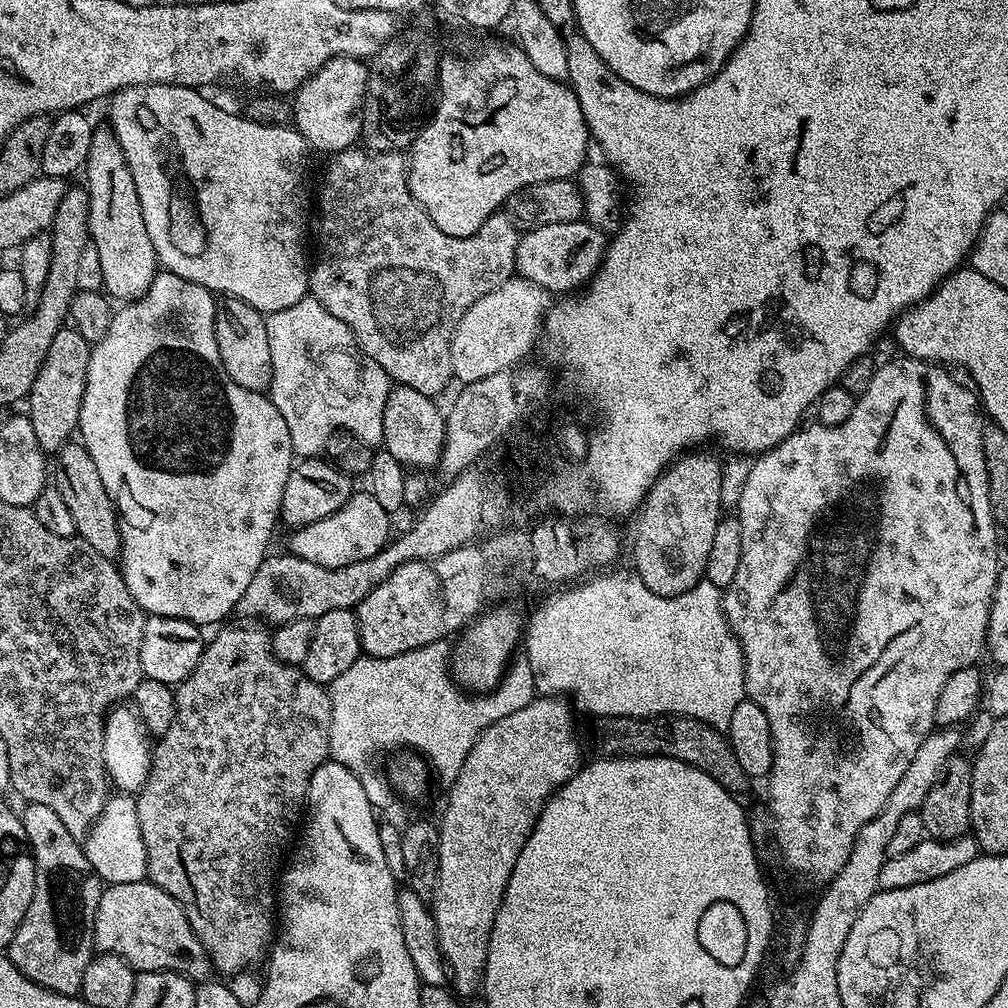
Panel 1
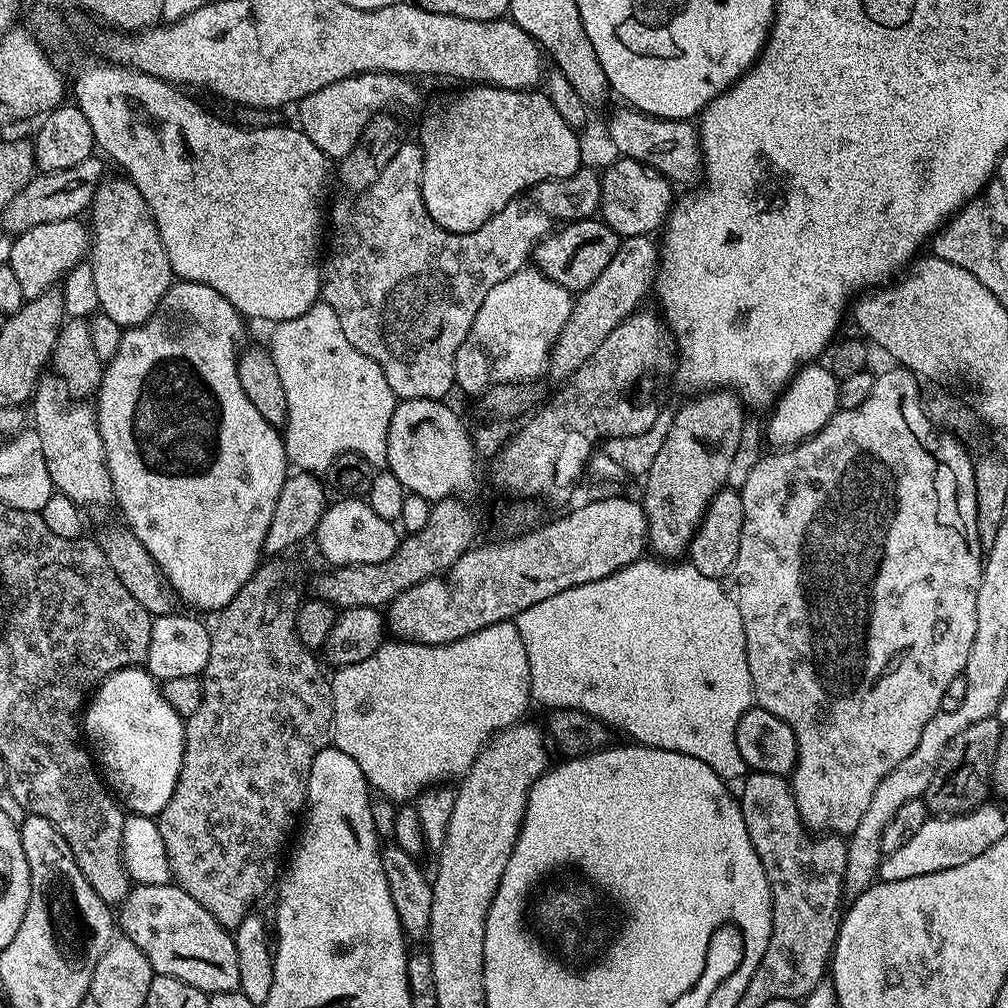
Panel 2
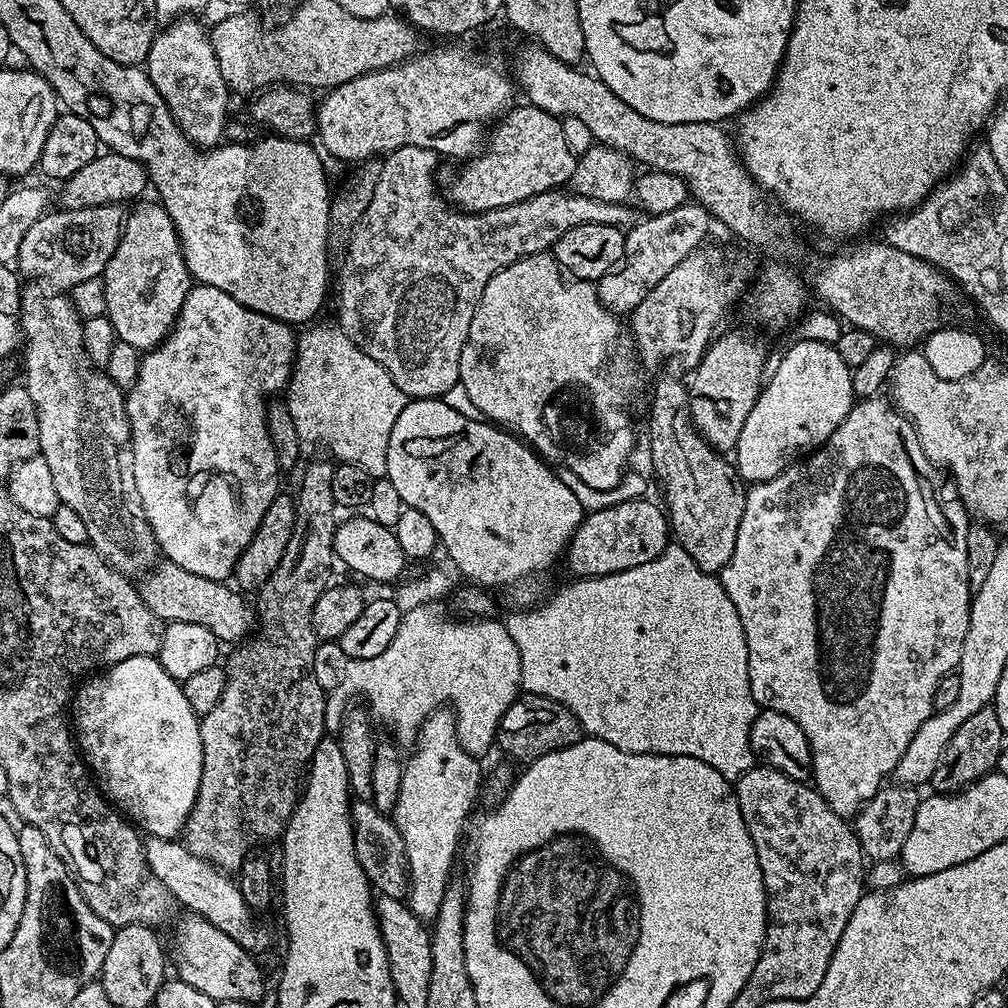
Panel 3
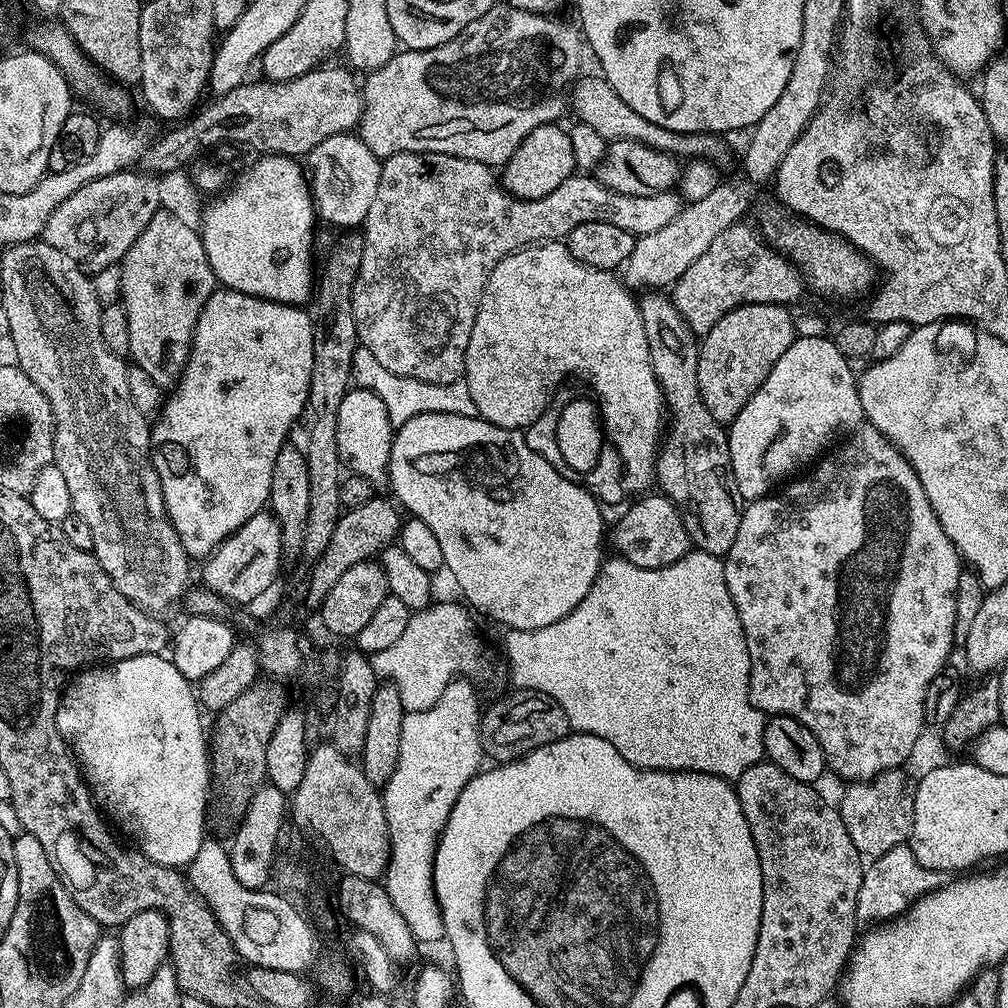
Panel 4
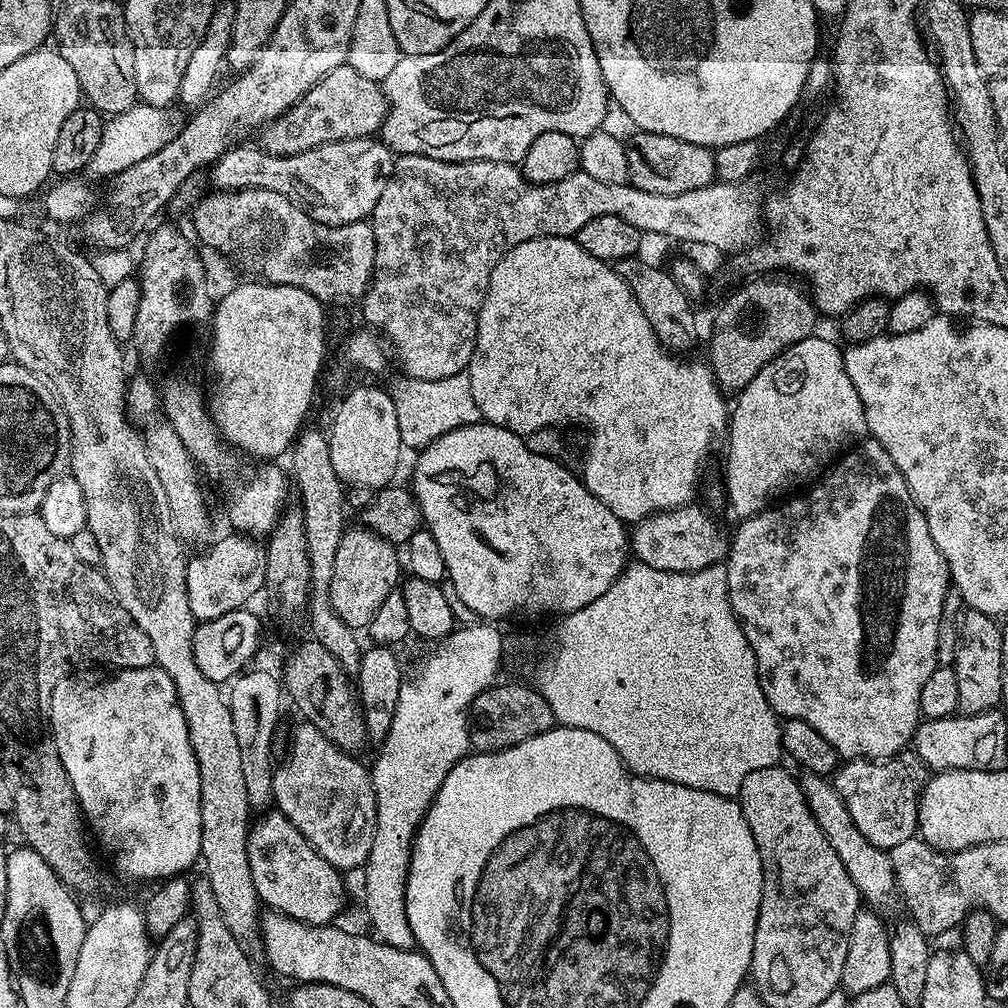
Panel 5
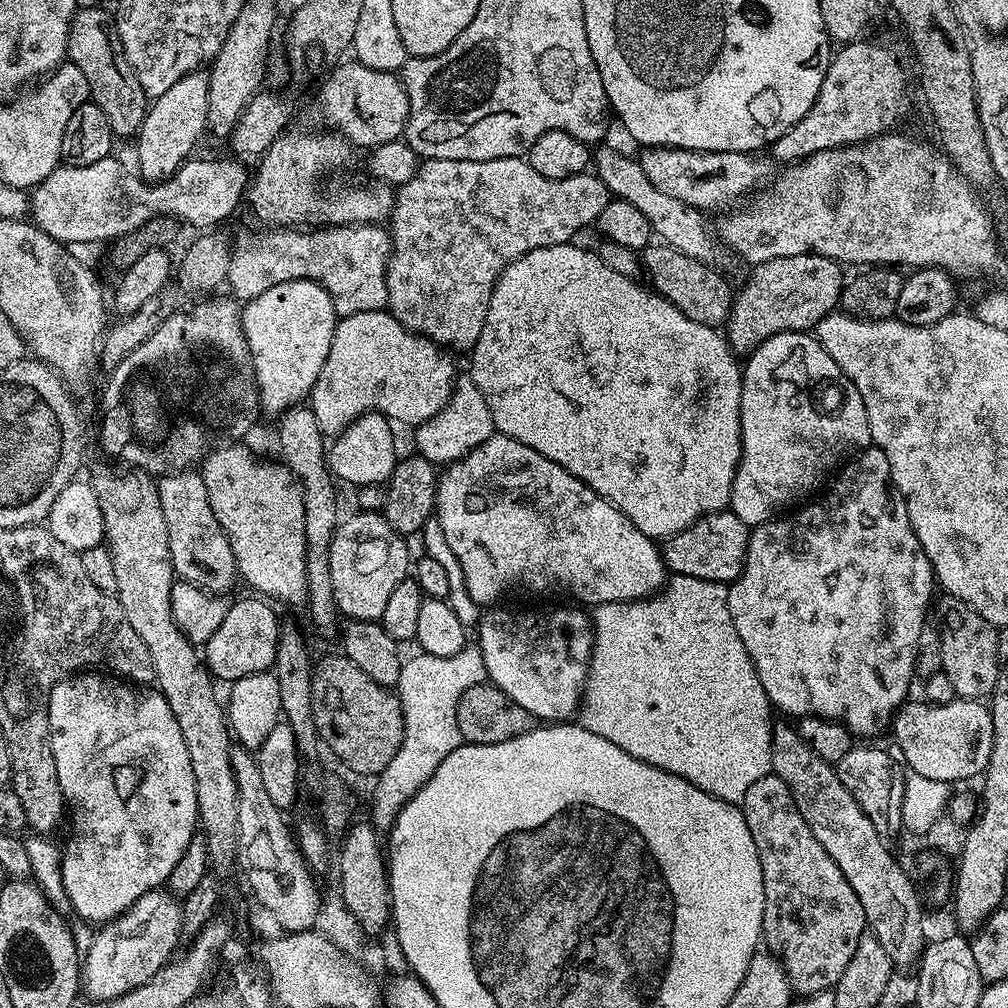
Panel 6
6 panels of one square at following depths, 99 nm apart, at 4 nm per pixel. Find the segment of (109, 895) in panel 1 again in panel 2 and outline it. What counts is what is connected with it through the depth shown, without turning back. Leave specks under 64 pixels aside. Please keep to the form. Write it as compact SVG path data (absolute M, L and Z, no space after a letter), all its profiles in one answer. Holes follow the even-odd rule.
M169 882L166 884L136 884L129 887L127 896L120 901L118 905L120 911L120 928L123 939L134 942L134 946L138 946L138 950L142 950L142 954L146 954L146 958L150 962L153 973L158 976L169 976L170 978L178 978L178 982L186 982L190 986L194 986L198 990L202 990L206 994L214 992L235 992L240 987L238 982L238 950L233 933L227 928L223 928L221 924L206 910L206 906L202 906L198 902L194 902L194 898L190 898L190 894L186 894L186 890L182 890L179 884Z

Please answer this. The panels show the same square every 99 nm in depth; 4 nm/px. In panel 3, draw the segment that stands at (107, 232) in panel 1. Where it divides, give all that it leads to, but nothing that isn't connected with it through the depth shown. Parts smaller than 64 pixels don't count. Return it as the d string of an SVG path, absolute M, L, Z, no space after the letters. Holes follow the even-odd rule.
M144 202L133 203L132 212L130 208L125 215L120 241L112 257L106 262L102 279L106 290L106 315L114 326L117 340L130 342L130 346L134 346L137 350L151 350L160 345L168 337L168 331L176 325L182 310L182 302L186 300L188 291L194 287L194 281L192 275L188 273L184 255L180 249L180 239L166 210L156 202L140 203Z

